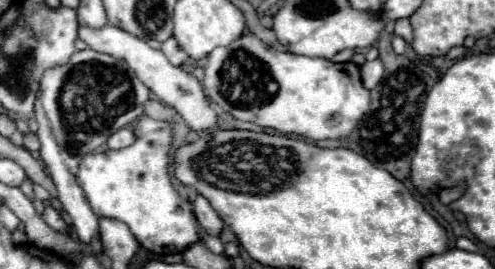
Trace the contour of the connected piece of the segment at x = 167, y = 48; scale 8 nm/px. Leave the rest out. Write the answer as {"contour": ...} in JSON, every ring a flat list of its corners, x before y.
{"contour":[[175,38,165,40,161,50,163,50,163,54,167,56,167,60,169,60,173,66,183,66,183,64,189,60,189,56,181,50,181,46,177,44,177,40,175,40]]}

